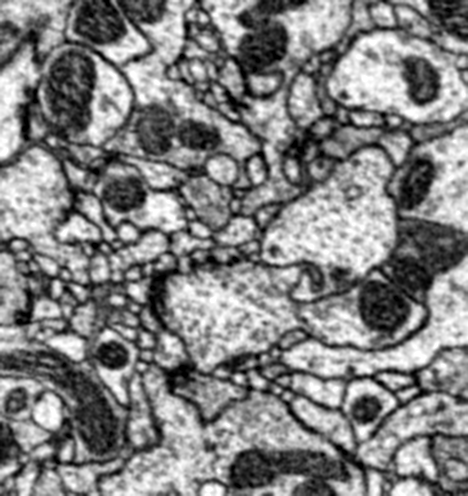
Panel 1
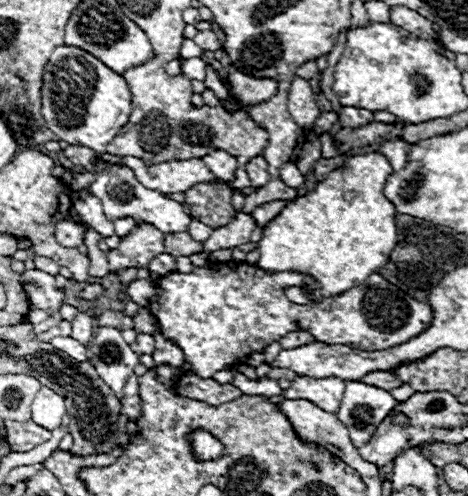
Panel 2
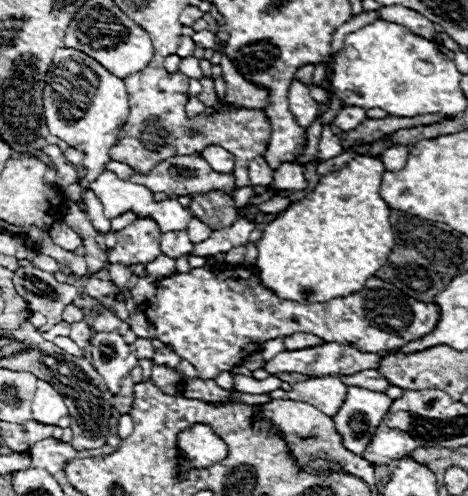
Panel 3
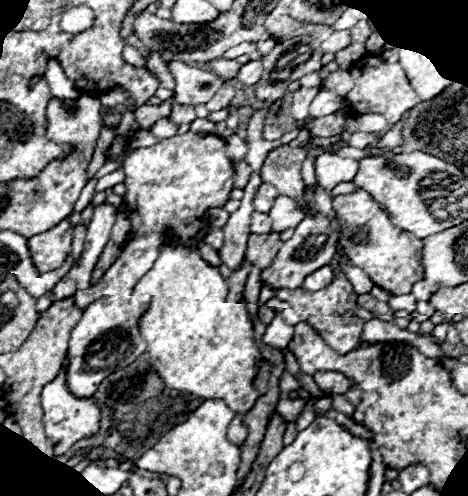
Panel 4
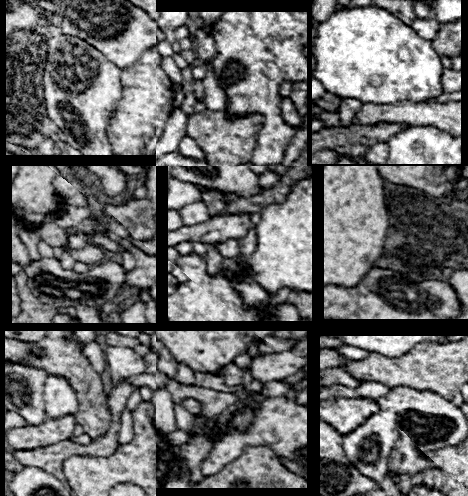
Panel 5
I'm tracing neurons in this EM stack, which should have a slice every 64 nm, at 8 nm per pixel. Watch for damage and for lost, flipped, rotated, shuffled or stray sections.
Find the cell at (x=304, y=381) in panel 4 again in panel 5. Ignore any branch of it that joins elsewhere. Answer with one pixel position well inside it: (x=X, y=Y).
(x=300, y=94)

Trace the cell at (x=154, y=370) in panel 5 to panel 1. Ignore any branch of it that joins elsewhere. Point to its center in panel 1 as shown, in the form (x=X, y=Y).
(x=146, y=341)

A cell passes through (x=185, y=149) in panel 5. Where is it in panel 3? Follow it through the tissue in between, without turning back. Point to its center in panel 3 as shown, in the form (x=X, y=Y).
(x=222, y=160)

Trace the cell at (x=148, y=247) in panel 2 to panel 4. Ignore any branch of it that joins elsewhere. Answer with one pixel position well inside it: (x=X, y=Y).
(x=280, y=169)

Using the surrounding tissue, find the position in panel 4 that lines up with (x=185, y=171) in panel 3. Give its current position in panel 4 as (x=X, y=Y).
(x=315, y=245)

